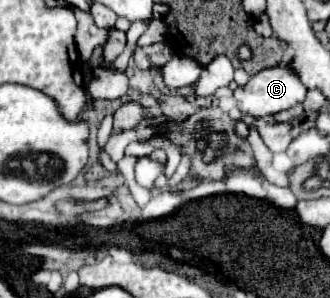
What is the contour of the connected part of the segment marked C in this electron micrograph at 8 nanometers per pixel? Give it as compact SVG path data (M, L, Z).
M274 66L260 70L244 88L236 88L234 98L242 114L258 118L304 102L306 88L286 66Z

